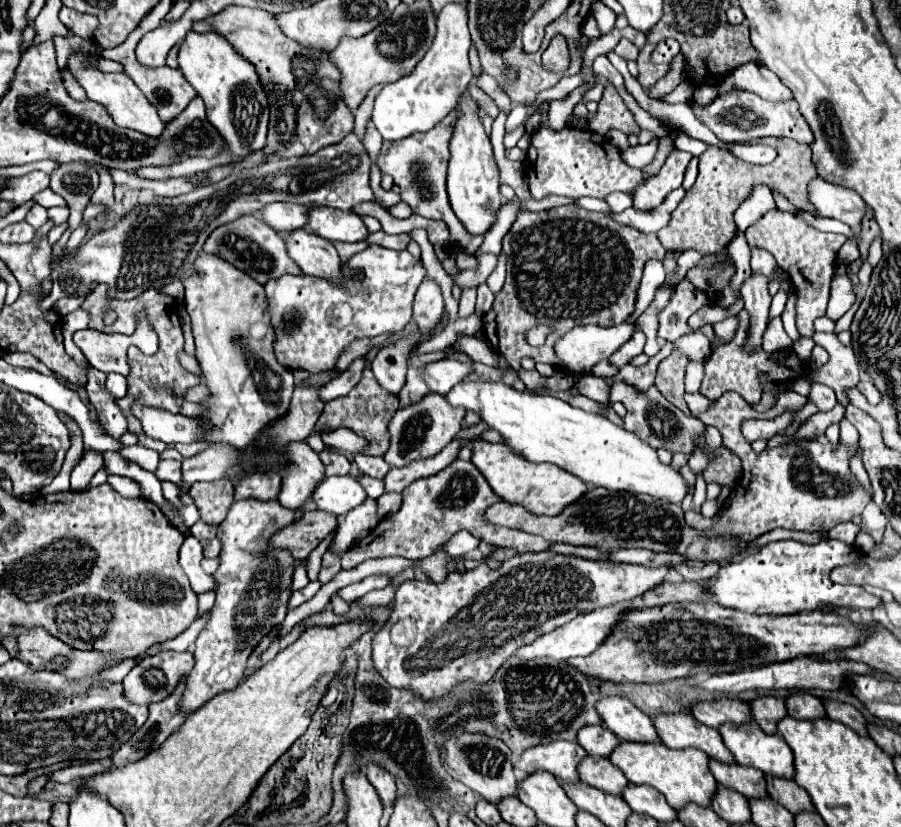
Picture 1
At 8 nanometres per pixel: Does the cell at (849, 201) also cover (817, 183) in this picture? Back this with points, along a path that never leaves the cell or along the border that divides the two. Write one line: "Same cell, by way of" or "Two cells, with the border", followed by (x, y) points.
Same cell, by way of (834, 194)

